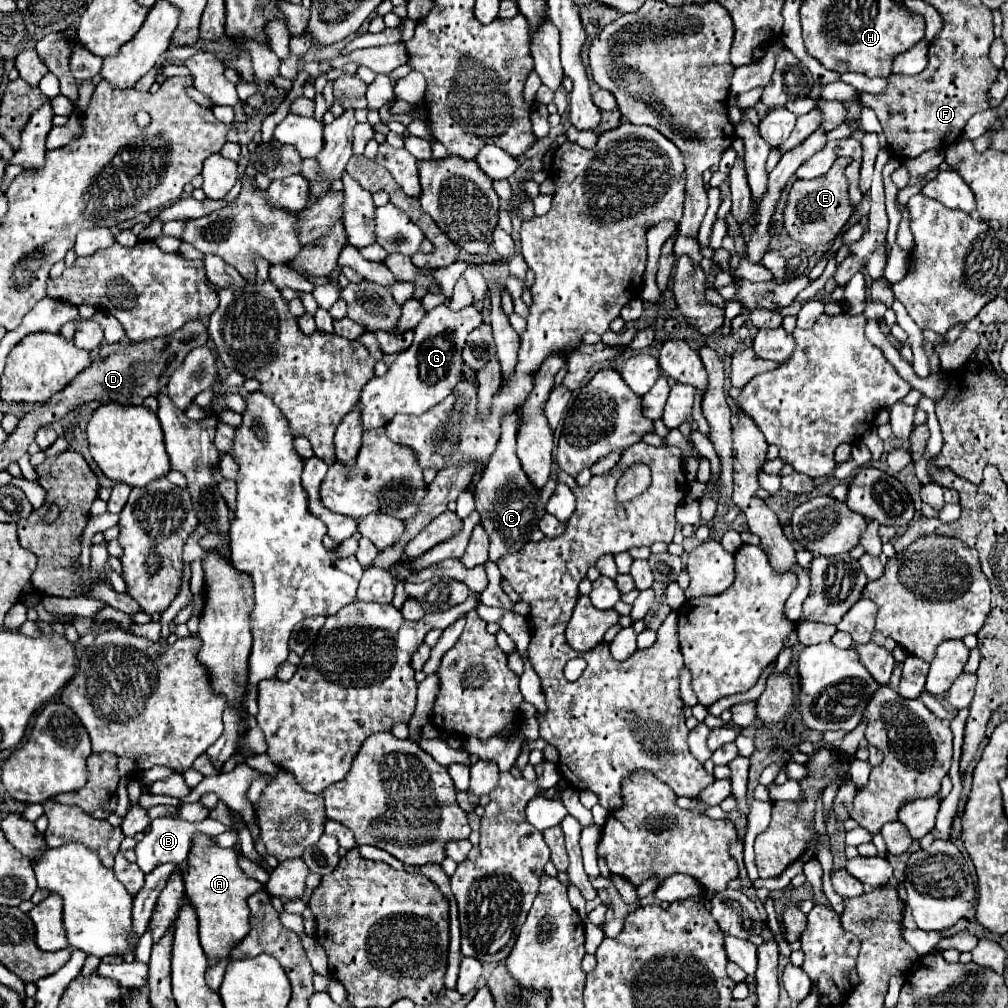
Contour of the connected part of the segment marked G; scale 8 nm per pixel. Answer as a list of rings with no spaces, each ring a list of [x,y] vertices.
[[[446,304],[432,308],[422,322],[414,328],[414,342],[408,350],[400,352],[384,376],[374,376],[362,390],[362,422],[364,428],[386,426],[396,414],[424,414],[446,396],[450,396],[458,382],[464,378],[462,350],[468,334],[484,322],[482,312],[474,306],[452,310]]]

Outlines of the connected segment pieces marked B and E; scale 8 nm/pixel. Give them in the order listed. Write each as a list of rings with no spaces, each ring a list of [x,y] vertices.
[[[156,818],[150,822],[150,830],[146,832],[146,836],[136,844],[134,852],[136,852],[136,864],[140,866],[142,872],[152,872],[156,866],[164,864],[164,862],[174,862],[174,864],[182,864],[190,852],[190,838],[192,834],[204,832],[210,836],[218,836],[224,834],[228,828],[224,824],[220,824],[218,820],[206,818],[202,822],[186,822],[186,820],[172,820],[172,818]]]
[[[838,158],[826,174],[814,180],[796,180],[792,184],[784,208],[784,228],[800,244],[830,244],[852,216],[852,208],[848,202],[848,182],[844,178],[844,168],[850,162],[850,158]]]

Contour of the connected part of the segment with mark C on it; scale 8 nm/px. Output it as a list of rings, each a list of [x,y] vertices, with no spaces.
[[[518,412],[504,414],[500,418],[500,438],[496,450],[482,470],[480,480],[474,484],[476,510],[480,514],[480,524],[490,536],[490,560],[494,562],[504,554],[520,550],[524,542],[530,542],[532,532],[538,530],[538,522],[546,514],[540,500],[540,490],[530,482],[516,456],[516,430]]]

